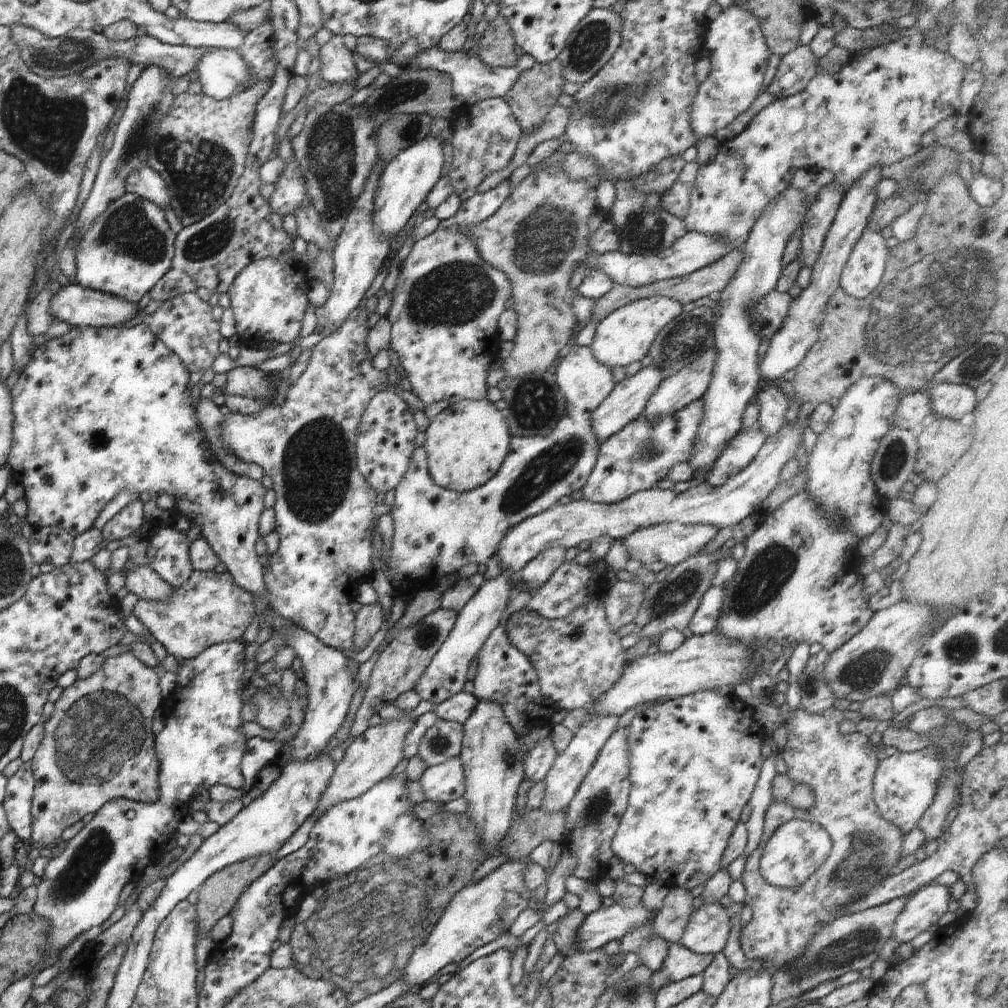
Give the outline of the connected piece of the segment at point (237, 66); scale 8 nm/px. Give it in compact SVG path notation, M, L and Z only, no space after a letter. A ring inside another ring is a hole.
M232 49L208 50L194 70L200 77L202 92L221 101L245 91L251 84L251 76L242 55Z

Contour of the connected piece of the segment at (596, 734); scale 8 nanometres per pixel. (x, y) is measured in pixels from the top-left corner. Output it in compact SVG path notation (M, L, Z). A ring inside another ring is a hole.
M594 715L579 726L568 747L558 754L543 779L546 788L541 809L544 809L547 813L557 813L567 808L578 792L579 786L588 771L596 762L602 747L618 728L619 717L618 715Z

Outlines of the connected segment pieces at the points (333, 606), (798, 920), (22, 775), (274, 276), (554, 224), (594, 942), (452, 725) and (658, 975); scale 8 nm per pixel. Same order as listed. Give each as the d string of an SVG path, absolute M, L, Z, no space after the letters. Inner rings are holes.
M356 307L333 333L330 333L313 346L312 355L306 370L289 386L287 396L280 406L274 404L266 405L260 412L248 416L228 411L228 414L225 414L224 422L215 431L222 435L224 446L229 448L233 454L244 460L244 462L258 464L264 470L264 474L270 476L273 480L276 502L275 507L272 509L275 512L275 531L278 532L280 544L273 555L268 557L268 566L263 566L263 583L267 592L269 606L273 607L273 610L278 615L289 619L302 629L306 629L326 646L341 651L357 648L355 645L355 614L352 613L349 606L357 596L357 588L362 583L370 582L370 578L375 571L370 560L372 560L372 538L374 538L374 528L378 520L378 518L375 519L373 511L374 507L377 506L377 494L358 472L358 467L354 464L355 440L360 419L372 398L379 392L388 389L387 371L377 370L372 365L373 358L370 356L367 347L367 334L370 329L368 327L369 316L370 314L366 307Z
M800 704L800 708L788 710L785 713L788 737L785 747L780 750L781 756L788 766L785 773L791 779L799 780L813 789L817 803L809 811L801 811L786 803L773 800L764 817L760 842L749 854L744 871L739 878L745 886L743 903L750 906L753 912L749 923L741 930L740 946L748 960L760 960L766 969L779 969L785 965L792 965L797 959L804 957L805 950L809 947L815 934L828 926L829 923L834 922L839 917L841 909L850 906L850 903L855 899L867 895L871 890L874 890L874 887L890 877L892 868L903 857L902 843L905 834L894 823L888 822L881 815L881 811L873 799L873 778L879 765L878 757L876 757L877 749L860 731L843 734L838 729L838 725L844 720L857 724L861 718L860 712L850 711L850 709L839 710L833 706L818 714L810 714L802 709ZM794 819L809 820L820 825L831 838L831 851L823 865L819 866L818 870L815 870L814 874L811 874L810 878L807 878L801 885L786 888L777 887L762 876L759 860L771 834L774 834L778 827Z
M22 763L16 773L8 779L2 802L11 830L22 840L31 838L34 783L31 764Z
M293 250L278 258L266 257L245 266L227 290L232 312L235 316L235 330L245 346L273 340L279 343L296 343L302 328L304 310L308 306L307 293L310 289L309 275L304 265L298 262Z
M562 161L537 166L513 188L496 214L464 231L475 242L482 258L491 267L506 274L511 285L511 297L514 299L512 310L517 316L517 331L512 340L511 355L502 364L508 377L516 378L547 371L560 360L560 350L582 326L576 320L572 306L572 300L580 294L570 287L570 278L577 265L591 252L587 248L587 234L590 230L590 215L599 210L596 204L597 186L590 187L586 179L571 180L564 174Z
M642 902L634 908L624 908L616 904L609 907L600 907L598 910L585 915L584 922L579 924L575 934L575 950L580 953L585 953L602 949L608 942L620 940L624 933L634 930L637 926L648 922L650 919L654 920L654 916L656 914L649 912L649 910L642 906Z
M439 719L432 728L421 738L417 754L426 763L427 768L446 762L450 757L458 757L463 741L463 725L454 721Z
M672 943L670 949L667 950L667 957L661 968L651 974L647 985L652 993L657 994L661 988L670 983L703 973L712 959L712 954L692 954L692 951L684 945Z

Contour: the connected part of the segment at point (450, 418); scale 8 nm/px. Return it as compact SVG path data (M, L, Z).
M486 398L481 401L466 399L449 405L432 418L425 436L423 447L430 478L443 489L463 493L486 484L498 472L508 454L511 434L504 412Z

